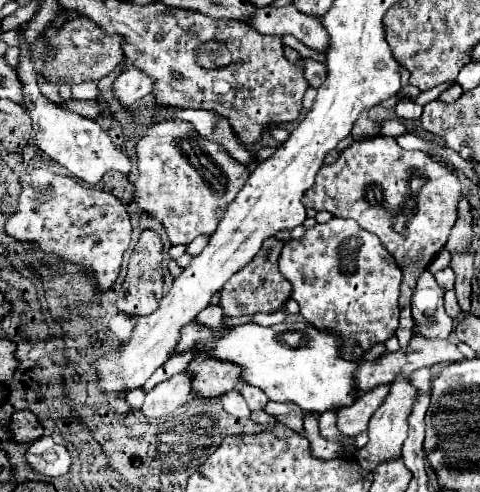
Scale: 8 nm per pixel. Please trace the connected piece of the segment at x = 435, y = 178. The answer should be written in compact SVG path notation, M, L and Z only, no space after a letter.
M371 136L355 140L349 148L345 148L339 158L333 164L323 164L315 178L315 186L309 188L303 196L303 204L307 208L327 210L335 218L353 218L361 228L373 232L379 236L383 246L391 252L391 256L397 260L401 272L403 272L403 284L401 284L401 296L399 296L399 308L401 308L401 320L397 328L399 344L405 348L411 340L411 328L413 328L413 316L411 316L411 294L415 288L415 282L419 274L427 268L431 258L445 246L449 230L453 228L457 220L457 204L461 198L459 170L453 166L435 160L427 152L419 150L403 150L395 138L391 136Z

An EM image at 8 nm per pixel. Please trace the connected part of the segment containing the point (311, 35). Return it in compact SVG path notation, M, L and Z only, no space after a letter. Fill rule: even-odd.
M293 4L285 8L259 8L247 22L261 34L289 34L315 52L325 54L329 50L331 38L329 32L323 28L321 20L311 14L301 14Z

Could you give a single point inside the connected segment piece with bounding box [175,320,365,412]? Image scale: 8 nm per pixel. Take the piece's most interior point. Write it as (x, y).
(295, 362)

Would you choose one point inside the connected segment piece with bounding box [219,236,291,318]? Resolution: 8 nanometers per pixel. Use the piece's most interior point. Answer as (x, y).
(259, 287)

